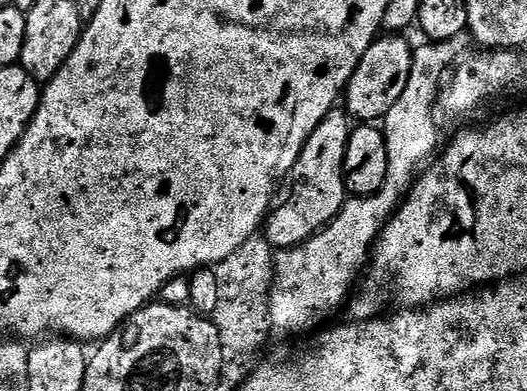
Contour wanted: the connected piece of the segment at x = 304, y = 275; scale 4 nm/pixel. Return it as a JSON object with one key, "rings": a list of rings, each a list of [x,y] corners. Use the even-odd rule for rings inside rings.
{"rings":[[[446,41],[439,43],[443,49],[437,49],[430,43],[424,49],[414,52],[415,62],[409,87],[405,87],[405,95],[397,99],[395,106],[387,112],[387,116],[381,122],[391,150],[391,169],[387,173],[386,183],[378,193],[370,197],[348,198],[334,220],[303,245],[283,250],[270,245],[246,245],[234,250],[226,261],[233,261],[235,257],[245,257],[245,261],[269,259],[271,271],[261,269],[253,271],[249,277],[241,277],[241,281],[231,283],[231,293],[225,293],[225,289],[221,287],[221,266],[214,266],[217,275],[218,309],[213,317],[218,322],[223,355],[229,360],[230,366],[231,363],[237,367],[241,362],[251,362],[259,350],[279,339],[276,333],[267,329],[267,325],[263,325],[263,321],[267,321],[267,305],[271,305],[271,301],[267,301],[267,289],[276,291],[275,323],[284,335],[305,332],[314,323],[318,313],[331,313],[334,309],[342,307],[343,300],[345,305],[352,296],[351,288],[354,287],[355,280],[356,285],[360,280],[380,233],[392,215],[399,210],[403,198],[411,192],[411,187],[420,176],[421,170],[436,156],[440,148],[439,129],[435,126],[435,101],[440,100],[441,93],[435,89],[435,77],[439,77],[435,61],[458,62],[461,55],[459,45],[448,45]],[[435,53],[443,53],[443,57],[435,57]],[[273,265],[279,267],[279,271],[273,271]],[[263,329],[267,329],[267,337],[263,337]]]}

